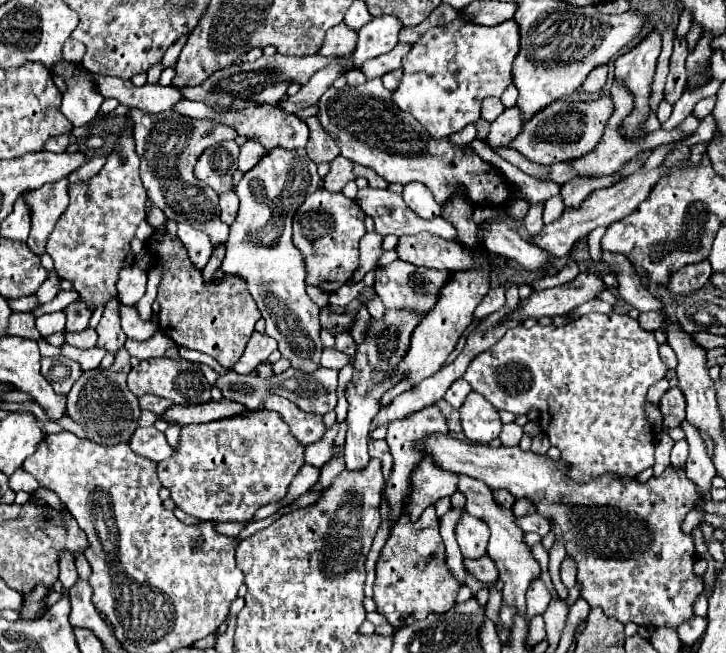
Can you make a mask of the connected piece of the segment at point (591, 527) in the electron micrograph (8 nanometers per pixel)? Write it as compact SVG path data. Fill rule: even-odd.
M429 434L417 442L417 448L431 456L441 470L477 478L493 490L505 488L515 498L533 500L537 512L551 520L557 538L565 542L567 554L575 558L581 596L591 608L601 608L623 624L635 622L637 626L657 628L679 626L693 616L693 602L703 590L703 580L693 574L697 560L693 538L683 534L681 524L699 494L683 470L667 468L647 484L599 478L599 482L579 486L567 478L565 462L523 452L519 446L491 448L461 442L449 434Z

